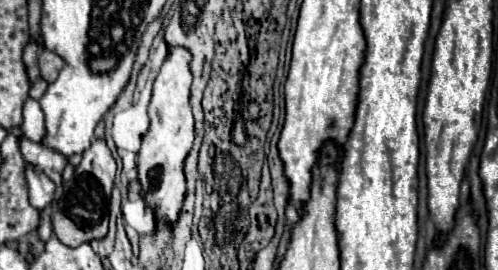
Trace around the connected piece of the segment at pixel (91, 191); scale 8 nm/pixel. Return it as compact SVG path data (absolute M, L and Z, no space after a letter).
M104 140L92 142L90 150L84 152L82 162L78 164L76 176L64 184L64 196L58 202L58 208L52 214L54 234L60 242L70 248L76 248L84 242L102 240L108 234L108 206L110 206L110 192L114 188L116 176L116 162L106 146Z

